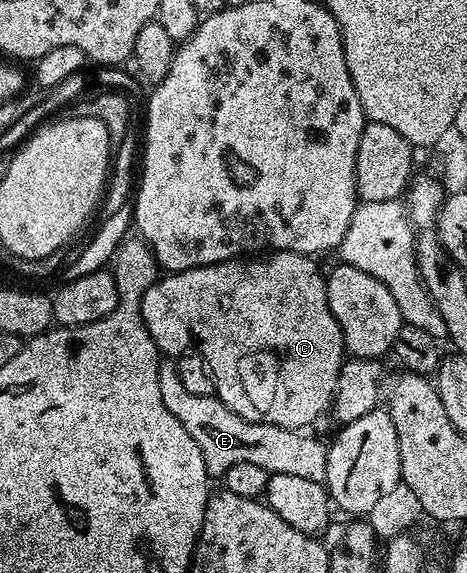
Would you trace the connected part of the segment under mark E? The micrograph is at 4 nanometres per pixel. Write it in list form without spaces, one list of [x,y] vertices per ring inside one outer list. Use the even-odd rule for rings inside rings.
[[[161,362],[158,373],[158,389],[162,389],[162,401],[174,418],[194,437],[202,457],[206,461],[209,476],[222,477],[230,465],[262,465],[271,474],[294,473],[297,477],[310,477],[310,481],[323,483],[326,477],[327,446],[316,439],[307,439],[299,430],[278,425],[252,423],[234,413],[216,395],[198,397],[188,392],[178,377],[175,362]]]

